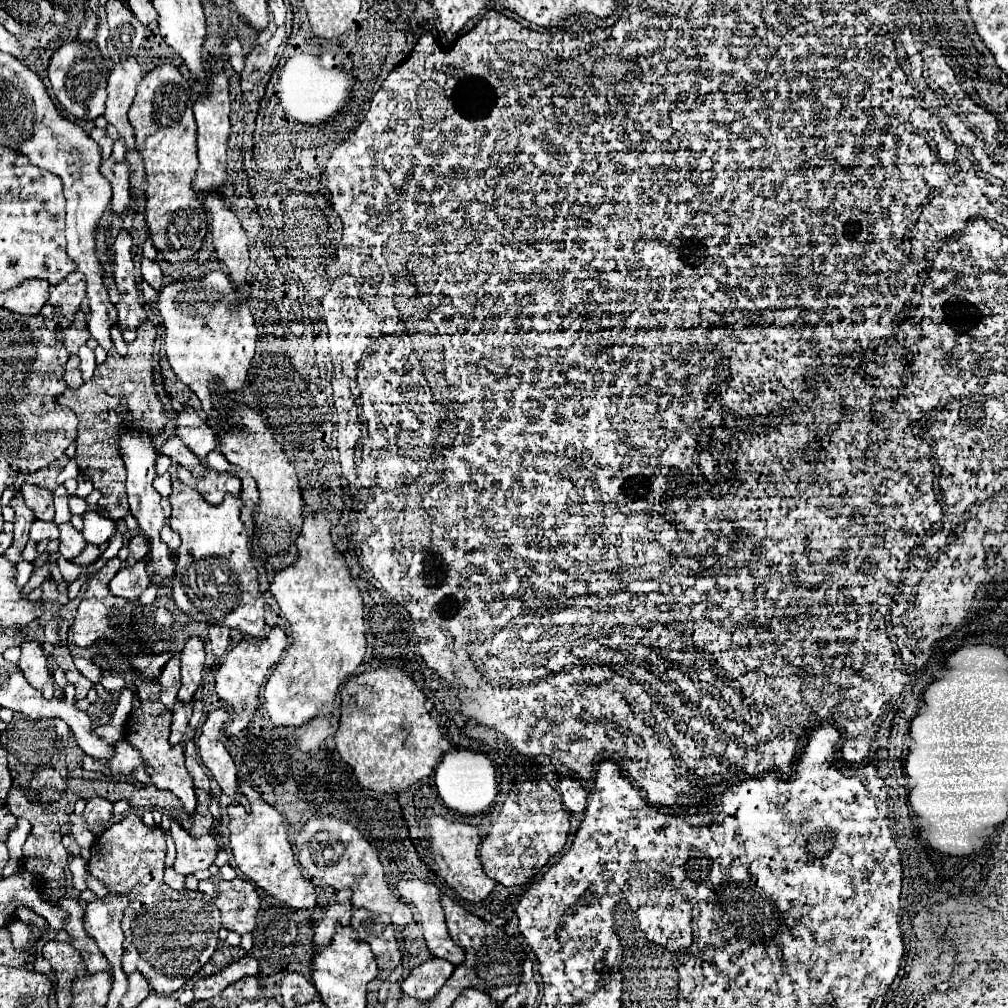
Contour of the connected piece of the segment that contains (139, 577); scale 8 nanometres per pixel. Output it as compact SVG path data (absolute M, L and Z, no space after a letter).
M138 561L132 567L122 567L118 575L110 581L110 591L124 599L136 599L144 593L150 583L150 575L146 571L146 563Z

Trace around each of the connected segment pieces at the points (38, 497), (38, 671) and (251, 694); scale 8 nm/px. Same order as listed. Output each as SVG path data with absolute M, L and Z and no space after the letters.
M22 485L22 495L26 499L26 505L36 513L36 517L40 521L52 521L54 519L52 491L36 487L36 485Z
M24 641L20 645L20 649L22 649L22 655L20 655L22 675L46 699L51 699L54 695L54 687L50 671L48 671L47 657L42 651L42 645L38 641Z
M273 627L268 637L264 637L264 639L266 639L264 643L240 641L226 653L222 665L216 671L216 693L228 705L232 705L232 711L234 711L226 729L242 729L242 725L246 725L246 721L250 721L250 713L256 713L256 709L262 701L262 689L264 689L266 681L270 679L270 675L274 673L274 667L280 661L281 655L288 645L287 635L280 627Z

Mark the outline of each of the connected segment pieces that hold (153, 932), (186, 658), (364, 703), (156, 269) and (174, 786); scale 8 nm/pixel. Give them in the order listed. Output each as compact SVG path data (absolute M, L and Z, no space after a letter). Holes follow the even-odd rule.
M132 813L118 823L112 823L92 843L88 871L92 877L100 879L111 894L124 893L130 899L122 919L122 931L126 937L122 957L124 973L130 975L140 971L156 993L172 995L212 959L218 945L220 913L214 901L210 901L210 897L202 895L200 891L174 891L162 881L164 851L164 831L158 825L144 825L140 815Z
M190 637L180 653L182 661L182 687L178 691L180 701L192 701L204 669L204 641L200 637Z
M386 667L354 675L342 685L340 695L342 717L336 745L364 789L398 793L433 775L446 753L460 751L450 745L442 727L432 719L424 693L402 669Z
M142 259L142 279L154 289L154 291L162 291L162 271L160 265L156 261L150 259Z
M134 677L136 691L140 693L140 707L134 709L124 725L124 737L126 741L140 751L142 765L132 771L134 779L144 785L156 785L158 789L168 789L172 791L184 805L188 813L194 813L196 809L196 797L194 797L194 785L192 777L184 769L184 747L182 745L170 745L168 743L168 733L170 733L170 723L172 723L172 713L162 705L160 701L160 685L158 681L146 683L140 677ZM146 769L152 769L152 773L146 773Z

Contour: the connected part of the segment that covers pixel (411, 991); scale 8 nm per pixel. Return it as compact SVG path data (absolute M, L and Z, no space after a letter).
M428 959L412 969L412 973L402 981L402 991L420 1001L428 1001L452 975L454 965L444 959Z

